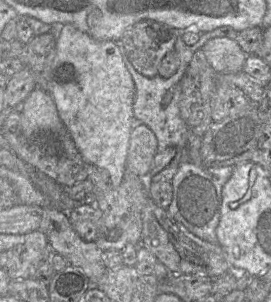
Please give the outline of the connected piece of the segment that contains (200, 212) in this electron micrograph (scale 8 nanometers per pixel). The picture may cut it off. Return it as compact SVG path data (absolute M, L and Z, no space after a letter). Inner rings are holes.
M220 27L210 32L201 33L199 41L193 46L186 45L182 42L182 38L178 37L174 46L174 52L176 52L179 58L179 67L169 78L163 78L159 75L146 77L137 72L127 56L122 41L119 40L116 42L121 51L124 64L134 81L135 97L133 112L136 120L147 125L154 132L158 141L158 152L165 150L169 146L173 146L180 153L180 165L176 175L171 181L173 199L167 211L190 232L211 244L218 244L216 229L221 216L222 189L232 175L235 165L215 166L207 165L203 161L200 153L202 137L194 134L182 119L180 101L183 92L181 80L186 74L192 57L195 52L202 49L210 39L217 37L235 39L236 31L230 27ZM171 87L174 87L174 97L170 104L164 106L162 104L163 97Z

